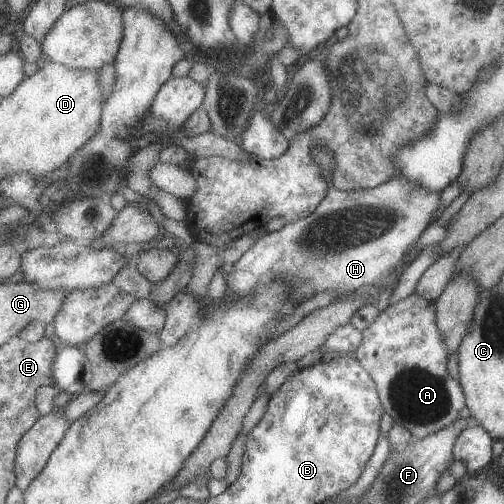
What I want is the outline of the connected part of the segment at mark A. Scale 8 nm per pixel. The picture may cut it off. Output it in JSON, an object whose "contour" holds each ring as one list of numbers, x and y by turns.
{"contour":[[416,292,406,300,389,305,376,322,363,331,364,342,353,356,373,376,385,410,397,425,407,428,414,438,439,433,463,416,468,407,463,386,447,370,450,353,436,322,436,304]]}

